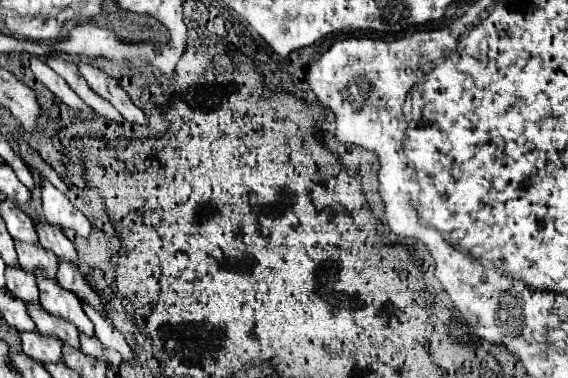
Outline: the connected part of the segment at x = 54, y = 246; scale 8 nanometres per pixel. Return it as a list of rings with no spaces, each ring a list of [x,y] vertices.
[[[37,224],[37,234],[39,234],[39,242],[45,250],[51,250],[57,258],[71,262],[73,266],[77,266],[77,250],[73,246],[73,242],[63,234],[63,230],[59,230],[57,226],[51,224]]]

